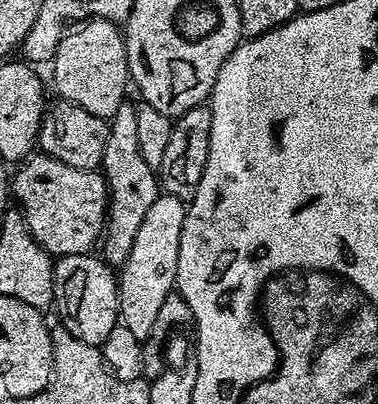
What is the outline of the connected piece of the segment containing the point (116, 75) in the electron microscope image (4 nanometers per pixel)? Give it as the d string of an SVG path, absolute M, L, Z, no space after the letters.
M85 20L79 26L73 27L62 38L50 67L52 67L52 80L60 91L59 95L71 104L82 106L82 110L90 110L90 114L111 118L118 110L118 106L125 103L124 91L130 88L128 51L124 49L121 29L113 21Z

